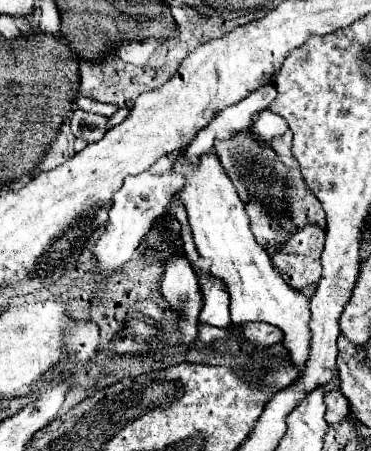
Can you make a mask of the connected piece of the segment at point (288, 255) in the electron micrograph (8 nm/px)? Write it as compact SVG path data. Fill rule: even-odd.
M306 225L296 231L288 243L272 257L282 277L290 287L302 289L316 283L322 275L320 253L324 245L324 229L318 225Z

